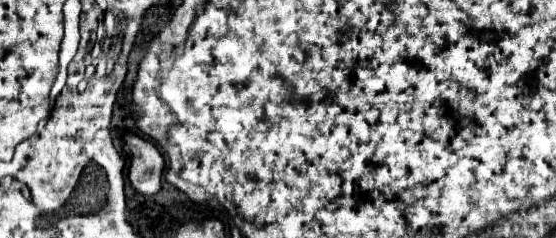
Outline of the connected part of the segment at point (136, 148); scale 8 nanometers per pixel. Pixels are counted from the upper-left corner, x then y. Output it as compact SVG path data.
M125 133L123 151L131 161L129 165L131 187L145 197L157 195L161 191L161 173L165 167L159 149L135 133Z

